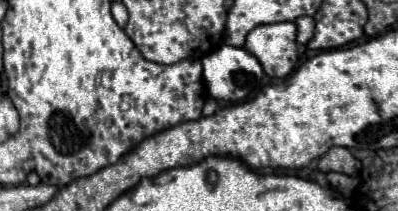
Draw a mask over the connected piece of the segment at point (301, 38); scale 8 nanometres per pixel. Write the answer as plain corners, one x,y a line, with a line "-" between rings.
299,17
295,23
297,23
297,41
301,45
307,45
313,37
313,31
315,31
313,17

